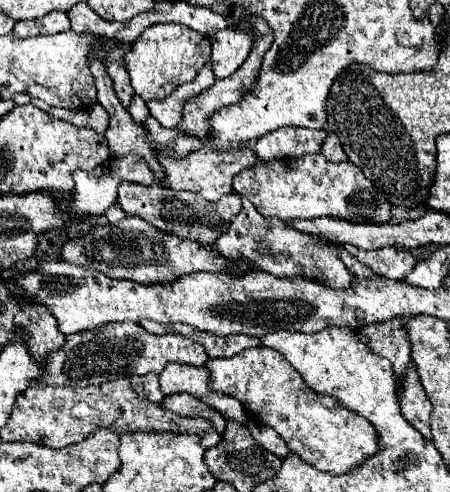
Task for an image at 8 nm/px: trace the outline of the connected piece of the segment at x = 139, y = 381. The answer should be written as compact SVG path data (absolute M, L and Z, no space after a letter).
M144 374L144 376L132 376L130 378L132 388L136 390L136 394L144 400L150 400L154 404L160 404L164 394L160 392L160 384L158 384L158 376L156 374Z

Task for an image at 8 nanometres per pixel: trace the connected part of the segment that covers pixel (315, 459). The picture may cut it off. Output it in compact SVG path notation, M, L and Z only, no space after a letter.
M256 346L230 358L208 360L210 388L238 398L250 418L274 428L302 460L330 474L348 474L378 454L376 428L330 396L316 394L280 352Z

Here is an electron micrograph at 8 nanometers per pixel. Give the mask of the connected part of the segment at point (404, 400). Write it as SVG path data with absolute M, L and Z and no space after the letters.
M414 366L408 368L406 378L404 378L404 390L400 392L400 408L402 408L402 416L426 438L426 442L430 442L432 434L430 434L430 400L426 398L424 388L420 386L418 380L418 372Z

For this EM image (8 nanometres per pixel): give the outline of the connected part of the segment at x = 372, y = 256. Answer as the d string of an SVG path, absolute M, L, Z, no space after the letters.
M344 246L358 262L368 266L374 274L384 276L384 278L394 278L394 280L404 280L416 266L416 258L396 246L384 246L380 250L360 250L356 246Z

